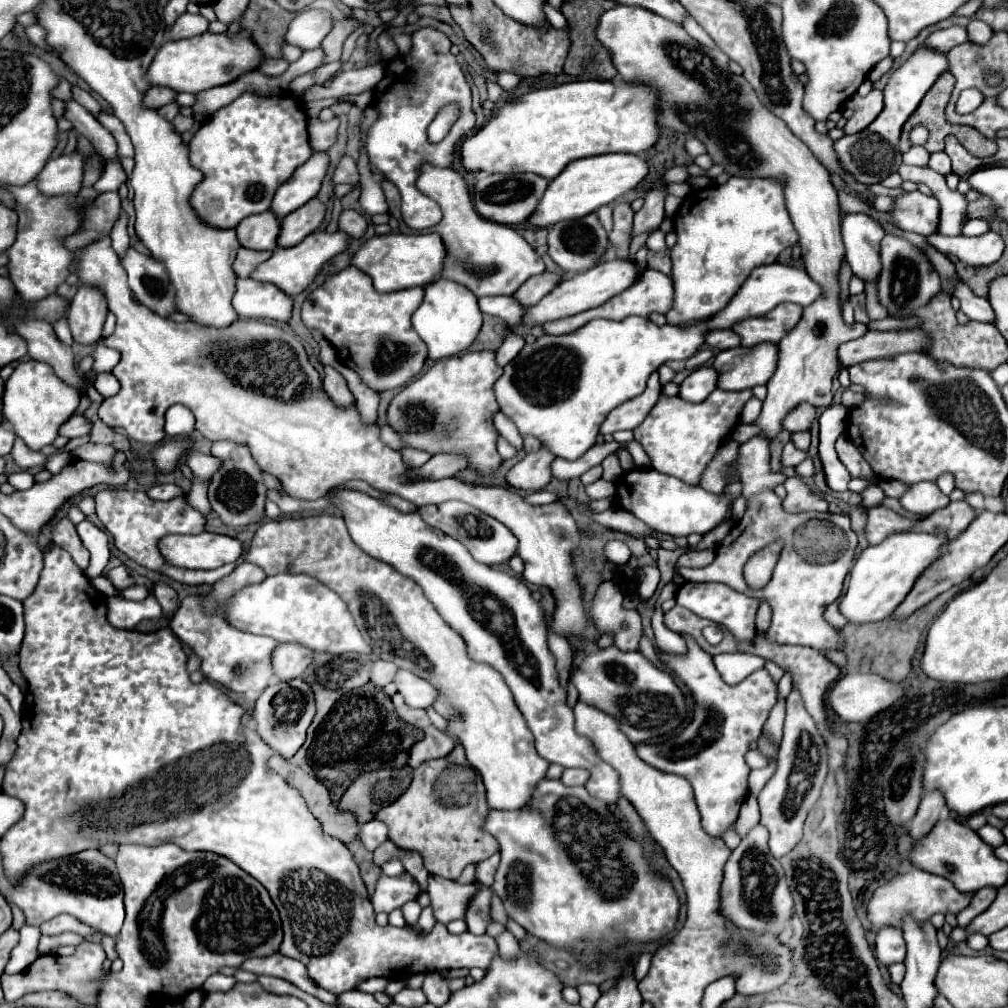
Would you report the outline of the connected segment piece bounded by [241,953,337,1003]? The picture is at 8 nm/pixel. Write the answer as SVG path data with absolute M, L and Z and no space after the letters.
M273 953L269 957L249 957L247 961L243 961L241 969L251 971L255 975L273 975L273 977L285 979L285 981L297 985L299 989L307 991L309 995L319 997L325 1003L335 1003L337 1001L337 995L321 989L319 985L315 985L311 981L303 963L299 963L291 957L285 957L281 953Z

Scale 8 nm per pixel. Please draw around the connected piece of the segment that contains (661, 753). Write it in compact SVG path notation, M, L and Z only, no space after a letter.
M693 637L683 639L687 641L685 655L673 655L659 649L659 659L669 671L673 671L673 677L683 681L691 691L695 703L693 719L671 739L655 745L635 745L635 751L647 765L687 777L699 805L705 833L711 837L723 837L723 833L737 821L739 807L747 797L747 777L751 769L745 763L745 753L749 751L749 743L761 735L761 727L777 701L777 689L765 669L751 673L739 685L727 685L715 669L713 657L699 649Z

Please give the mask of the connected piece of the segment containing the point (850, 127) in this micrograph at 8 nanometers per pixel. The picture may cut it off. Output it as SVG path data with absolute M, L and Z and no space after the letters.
M871 91L867 97L855 97L849 107L853 109L853 115L845 123L843 131L845 135L855 135L863 131L867 125L871 125L875 117L883 111L883 93Z

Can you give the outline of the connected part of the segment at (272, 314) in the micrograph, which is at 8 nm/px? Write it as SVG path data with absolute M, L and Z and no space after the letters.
M237 279L237 291L233 297L235 311L245 319L267 319L277 323L289 323L293 311L293 297L287 297L277 285L261 283L255 279Z

